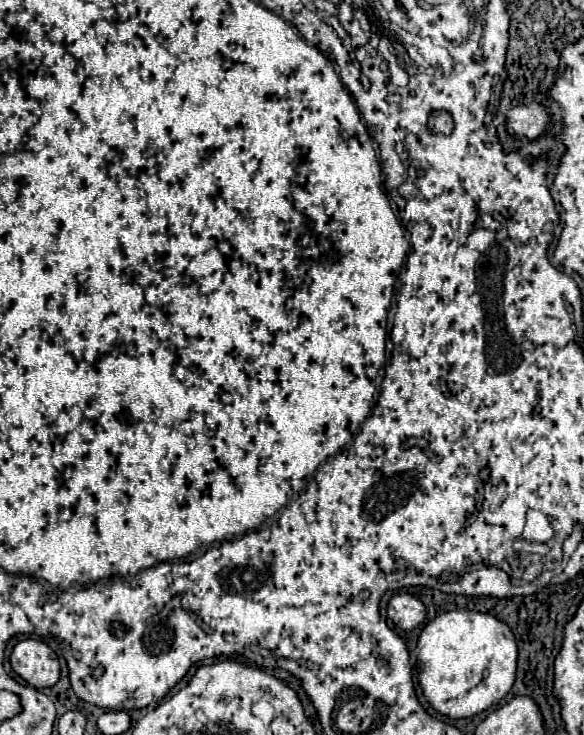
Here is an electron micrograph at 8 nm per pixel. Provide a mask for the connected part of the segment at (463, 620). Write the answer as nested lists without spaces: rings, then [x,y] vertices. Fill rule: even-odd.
[[[456,609],[428,621],[418,639],[418,683],[424,697],[440,715],[464,719],[498,705],[512,689],[518,647],[514,635],[500,619]]]

